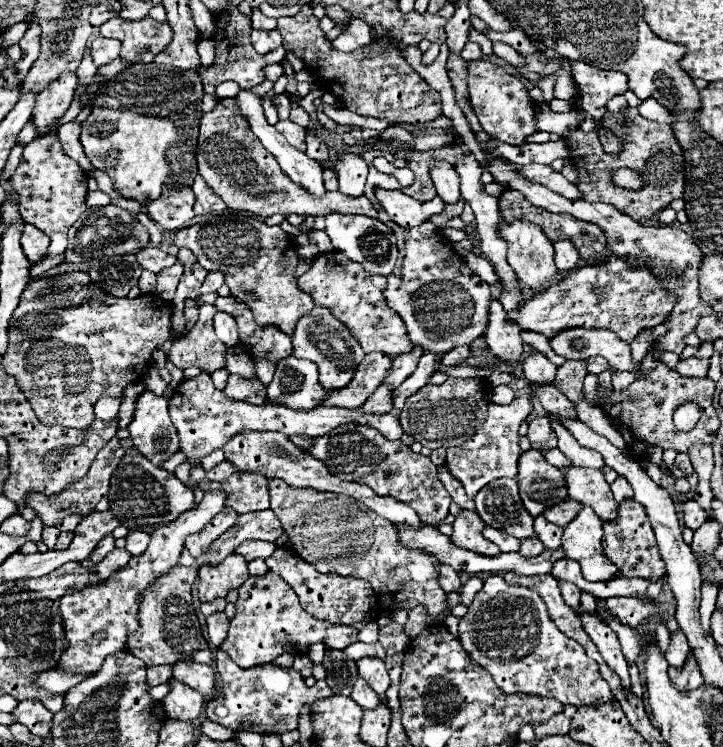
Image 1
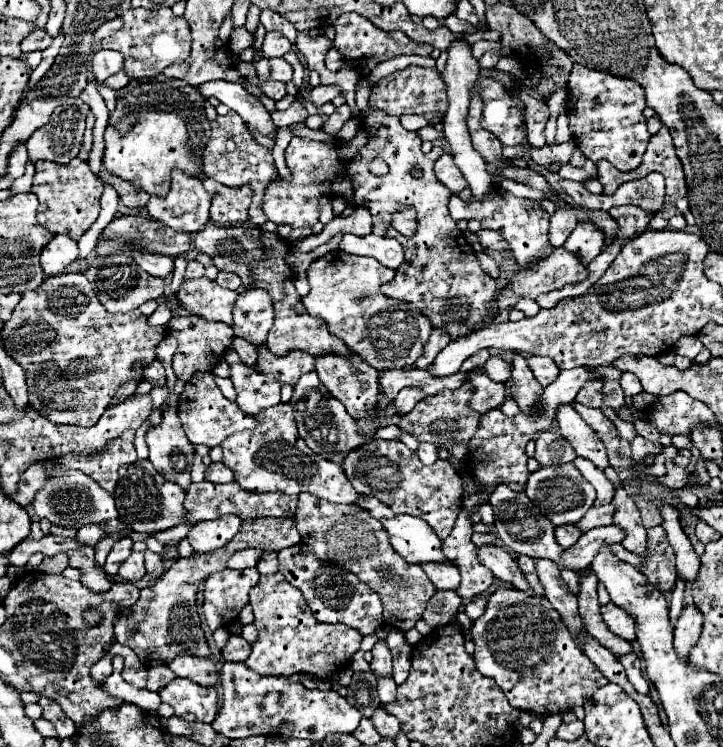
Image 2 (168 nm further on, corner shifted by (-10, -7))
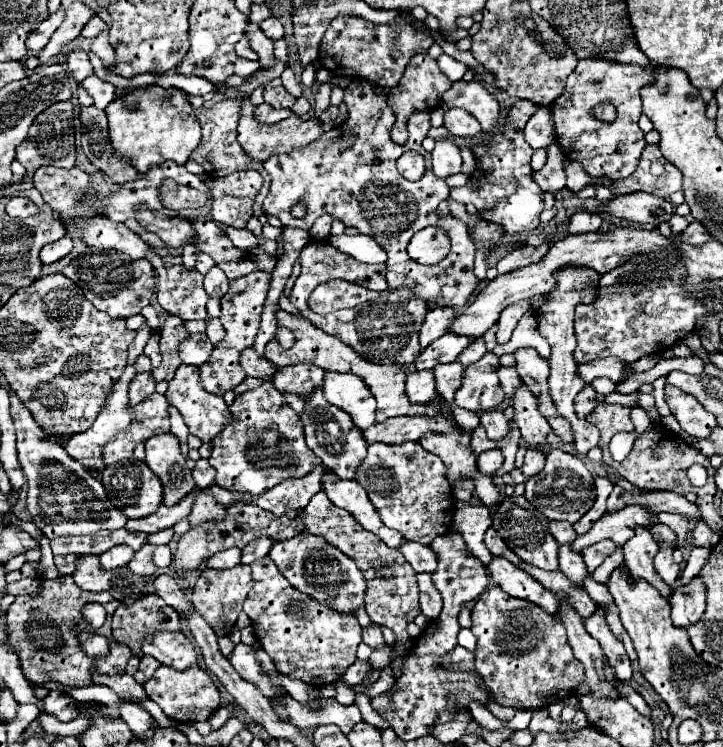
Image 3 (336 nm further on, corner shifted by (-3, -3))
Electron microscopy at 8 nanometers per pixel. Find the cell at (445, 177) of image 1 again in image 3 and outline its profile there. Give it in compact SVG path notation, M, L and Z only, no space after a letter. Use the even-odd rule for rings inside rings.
M440 139L436 141L436 147L432 151L432 171L436 177L448 177L454 173L460 173L462 157L460 149L452 139Z

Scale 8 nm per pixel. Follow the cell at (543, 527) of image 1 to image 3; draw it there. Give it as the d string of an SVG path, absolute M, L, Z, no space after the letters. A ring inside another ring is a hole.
M552 521L550 523L550 533L554 535L554 539L564 545L564 543L572 543L576 539L576 531L568 521Z

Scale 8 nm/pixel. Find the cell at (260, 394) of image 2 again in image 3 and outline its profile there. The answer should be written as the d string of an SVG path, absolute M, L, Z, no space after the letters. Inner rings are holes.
M254 271L250 275L244 275L236 281L230 281L228 293L220 299L220 305L222 305L220 321L226 329L226 337L222 339L222 343L218 343L214 347L208 363L198 367L202 387L206 391L210 391L212 395L224 395L226 391L234 389L236 385L240 385L246 379L246 373L240 367L240 353L248 347L254 347L254 339L258 335L258 329L260 329L262 307L266 301L266 293L270 289L270 279L272 279L272 275L264 273L264 271Z

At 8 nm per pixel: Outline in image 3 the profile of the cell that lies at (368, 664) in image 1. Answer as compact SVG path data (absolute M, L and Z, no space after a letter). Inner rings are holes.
M370 623L368 627L362 629L362 639L364 639L364 643L370 645L372 649L378 649L378 647L386 645L386 643L384 643L384 637L382 637L382 629L380 629L380 625L376 625L376 623Z

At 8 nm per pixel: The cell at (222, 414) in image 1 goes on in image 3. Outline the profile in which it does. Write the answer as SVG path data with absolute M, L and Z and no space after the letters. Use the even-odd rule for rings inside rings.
M180 365L174 379L168 383L168 391L166 391L166 399L172 407L176 407L180 411L180 415L184 417L184 423L188 425L190 433L200 437L202 443L210 443L228 423L230 419L230 409L226 405L226 401L218 395L210 395L208 391L204 391L200 387L200 375L196 367L186 367Z

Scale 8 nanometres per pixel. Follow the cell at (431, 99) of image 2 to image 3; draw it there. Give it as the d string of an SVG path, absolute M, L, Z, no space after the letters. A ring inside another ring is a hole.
M416 55L416 59L412 59L412 63L408 65L408 71L400 79L400 85L394 87L392 91L382 89L388 95L388 99L392 103L392 109L396 111L396 121L390 133L392 139L396 143L400 143L400 145L406 143L406 139L408 139L408 115L412 115L412 111L434 111L438 107L444 91L448 91L450 85L452 85L450 79L444 73L440 73L440 69L438 69L434 59L430 59L428 55Z

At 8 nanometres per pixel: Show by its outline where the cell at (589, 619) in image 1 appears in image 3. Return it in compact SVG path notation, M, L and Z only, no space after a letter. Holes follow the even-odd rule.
M560 545L558 561L560 561L560 571L572 581L584 581L584 577L588 575L584 561L582 561L582 555L572 551L570 545Z

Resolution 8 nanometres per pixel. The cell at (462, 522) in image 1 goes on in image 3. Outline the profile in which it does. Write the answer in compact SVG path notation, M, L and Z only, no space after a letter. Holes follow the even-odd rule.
M494 557L494 561L488 565L488 571L490 571L494 583L502 591L506 591L508 595L512 595L516 599L526 599L530 603L536 603L548 615L558 619L560 599L556 599L556 595L544 591L544 587L540 587L540 583L536 583L530 575L524 575L524 571L520 571L508 559Z

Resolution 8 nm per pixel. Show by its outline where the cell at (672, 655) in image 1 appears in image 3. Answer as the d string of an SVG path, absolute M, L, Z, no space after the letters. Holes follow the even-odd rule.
M694 577L688 585L676 587L670 597L670 605L672 605L672 621L676 623L676 627L686 629L692 623L696 623L704 615L706 607L704 581Z

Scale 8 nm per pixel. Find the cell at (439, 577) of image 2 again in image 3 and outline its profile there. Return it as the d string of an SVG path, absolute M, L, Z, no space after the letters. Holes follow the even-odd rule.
M404 541L400 545L400 553L414 567L414 571L418 571L418 573L434 573L436 571L436 555L430 547L426 547L422 543L414 543L414 541L408 541L408 543Z

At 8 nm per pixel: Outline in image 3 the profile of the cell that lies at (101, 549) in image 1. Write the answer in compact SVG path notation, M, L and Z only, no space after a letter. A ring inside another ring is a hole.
M112 547L104 555L100 555L100 563L104 569L116 569L116 567L126 567L134 559L134 551L130 547Z

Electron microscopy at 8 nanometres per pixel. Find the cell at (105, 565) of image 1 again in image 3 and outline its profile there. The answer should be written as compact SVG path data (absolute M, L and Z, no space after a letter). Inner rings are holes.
M146 543L138 553L136 559L132 559L132 563L128 563L128 569L136 575L144 575L144 577L152 577L152 571L156 571L158 567L154 565L154 549L156 545Z

